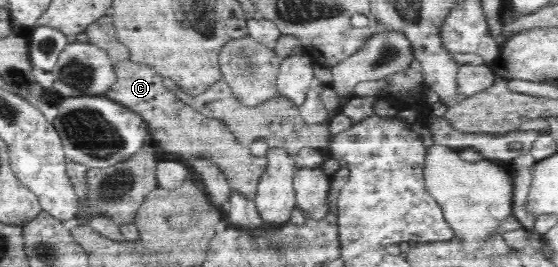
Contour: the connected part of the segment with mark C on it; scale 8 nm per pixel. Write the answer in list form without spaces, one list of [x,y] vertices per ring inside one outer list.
[[[127,59],[114,64],[114,69],[117,81],[105,92],[105,97],[129,107],[131,111],[145,119],[150,137],[157,141],[157,145],[163,151],[185,159],[193,156],[211,158],[213,164],[217,164],[227,176],[233,191],[245,194],[249,200],[255,199],[260,177],[267,167],[266,156],[253,155],[250,148],[240,144],[221,120],[204,117],[194,108],[183,104],[170,89],[164,86],[164,78],[154,67],[137,64]]]

